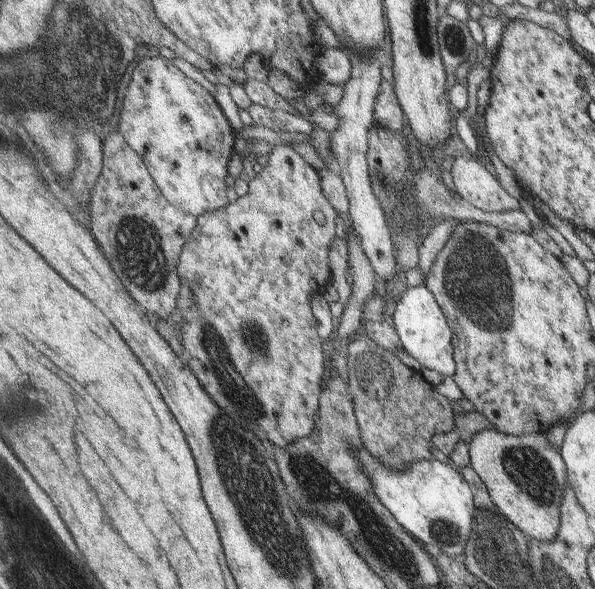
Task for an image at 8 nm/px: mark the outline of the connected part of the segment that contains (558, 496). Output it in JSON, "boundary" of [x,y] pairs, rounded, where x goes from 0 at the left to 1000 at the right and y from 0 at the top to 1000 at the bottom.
{"boundary":[[[830,730],[793,740],[785,757],[790,793],[815,825],[824,849],[887,917],[924,922],[939,900],[939,859],[951,832],[946,776],[919,752],[916,733],[845,739]]]}

